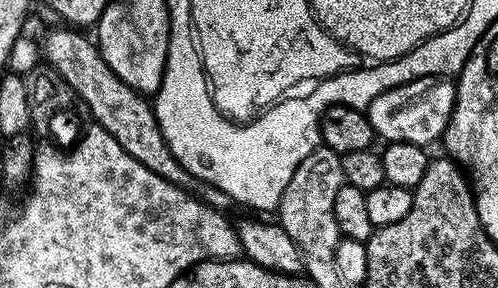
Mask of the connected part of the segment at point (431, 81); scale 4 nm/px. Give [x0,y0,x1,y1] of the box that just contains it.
[367,75,457,148]

